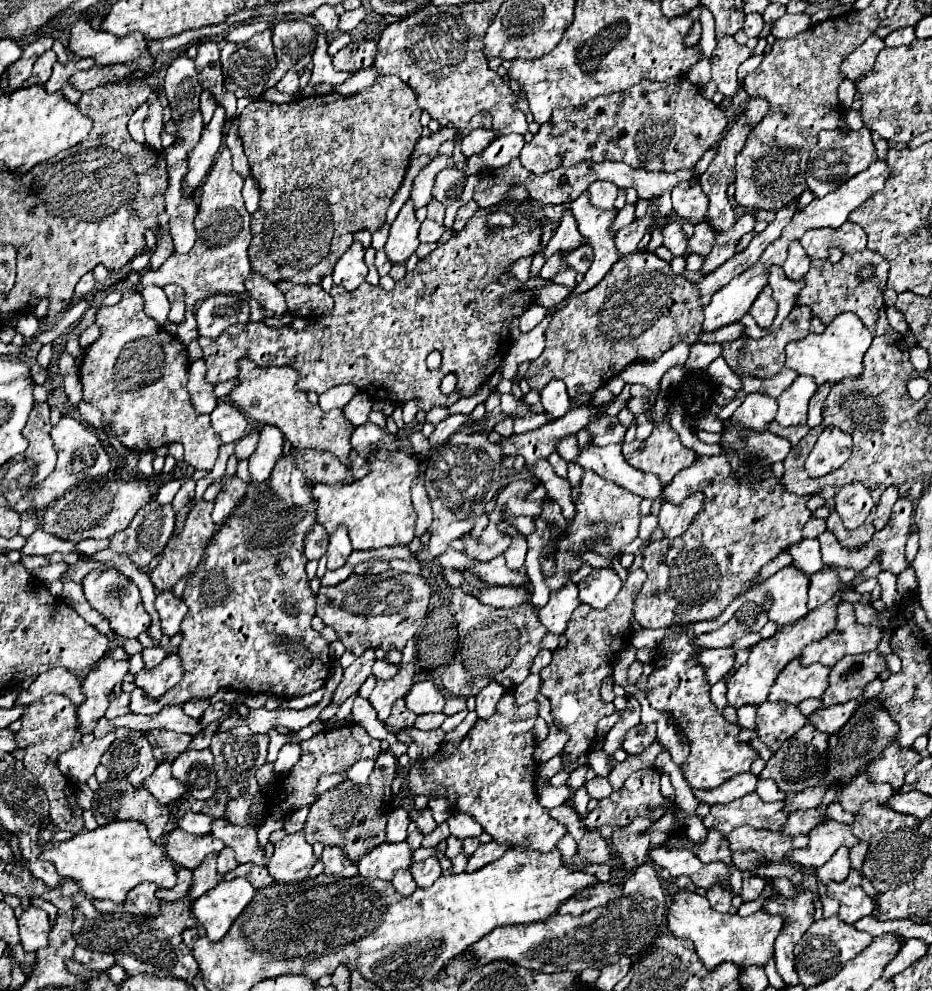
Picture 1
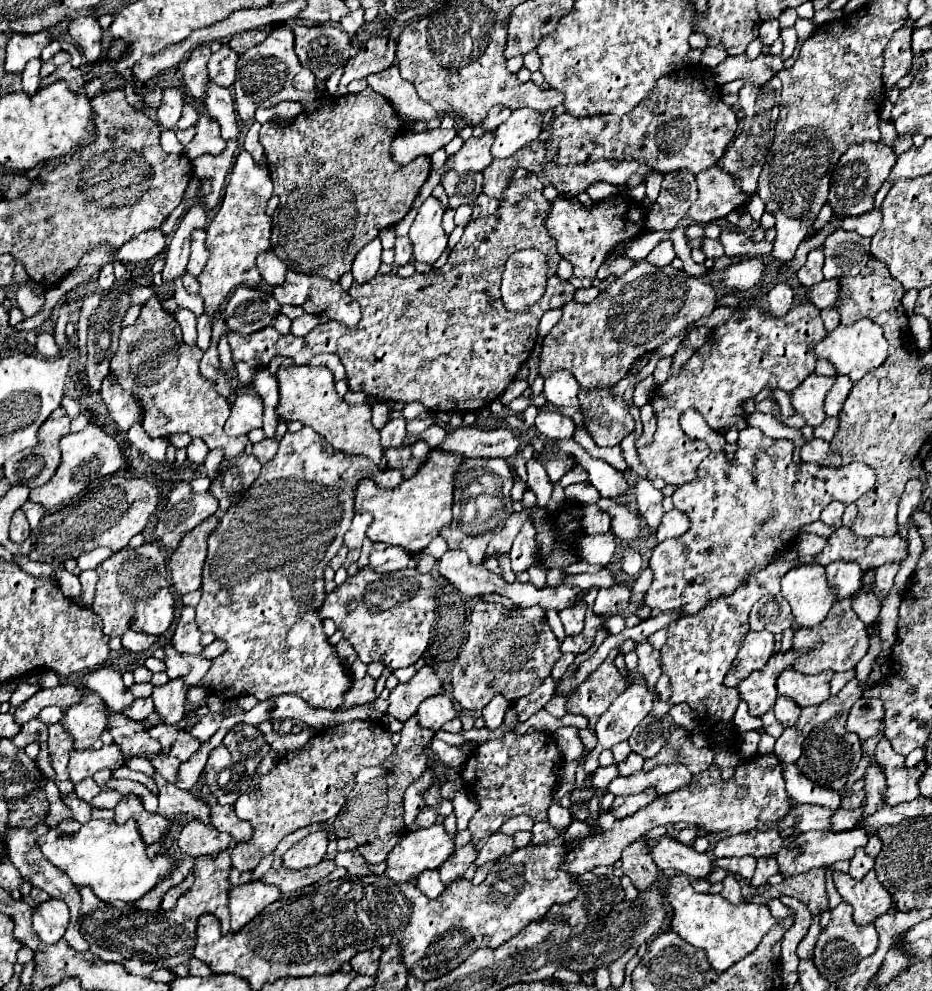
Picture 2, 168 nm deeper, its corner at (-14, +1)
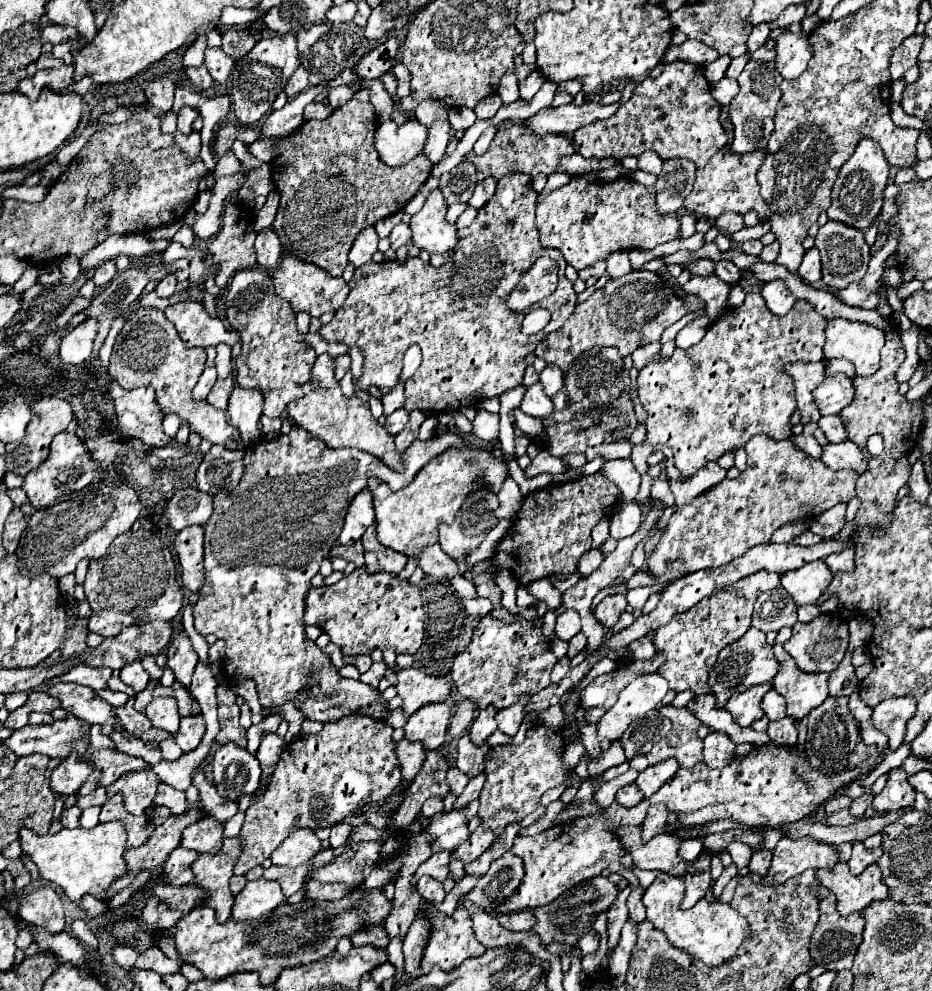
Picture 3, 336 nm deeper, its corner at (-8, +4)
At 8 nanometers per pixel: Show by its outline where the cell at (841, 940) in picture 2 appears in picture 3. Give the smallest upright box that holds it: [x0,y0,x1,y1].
[811,894,865,970]

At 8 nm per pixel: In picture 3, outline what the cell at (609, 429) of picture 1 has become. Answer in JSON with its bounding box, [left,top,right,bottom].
[529,346,637,456]

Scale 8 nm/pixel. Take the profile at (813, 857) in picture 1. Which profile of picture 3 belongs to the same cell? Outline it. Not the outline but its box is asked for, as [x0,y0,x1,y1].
[763,836,839,886]

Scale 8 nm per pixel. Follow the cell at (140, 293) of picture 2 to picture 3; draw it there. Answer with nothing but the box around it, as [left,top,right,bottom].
[155,274,177,298]

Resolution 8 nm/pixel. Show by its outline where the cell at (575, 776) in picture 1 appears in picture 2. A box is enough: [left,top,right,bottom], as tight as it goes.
[591,765,617,789]

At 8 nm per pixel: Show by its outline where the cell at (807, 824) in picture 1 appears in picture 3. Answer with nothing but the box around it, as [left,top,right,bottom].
[851,792,875,816]

